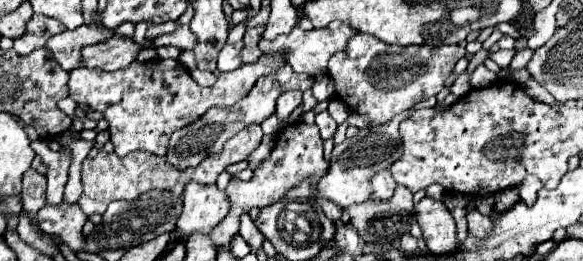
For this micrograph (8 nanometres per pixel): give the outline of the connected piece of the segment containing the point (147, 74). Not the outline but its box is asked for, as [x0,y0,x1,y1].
[70,50,288,156]

